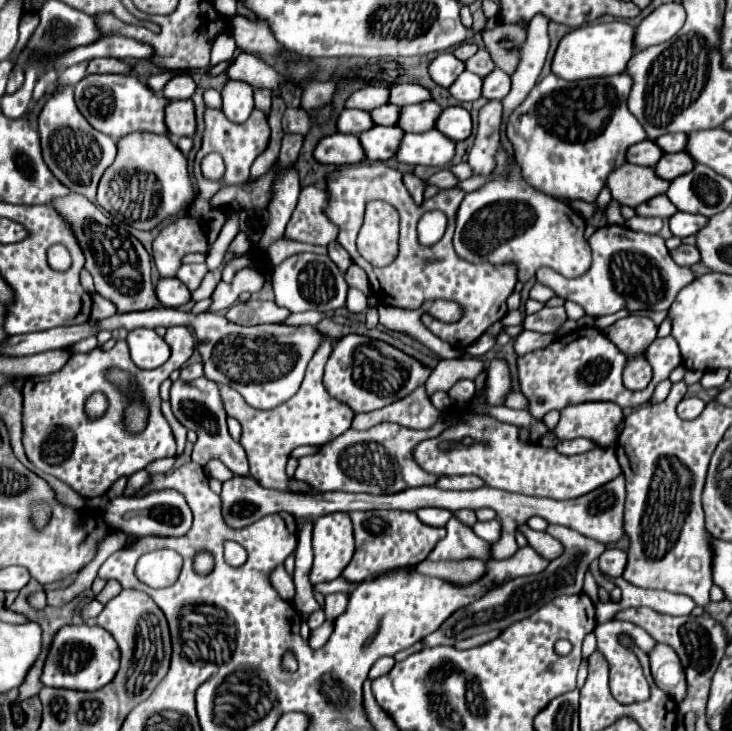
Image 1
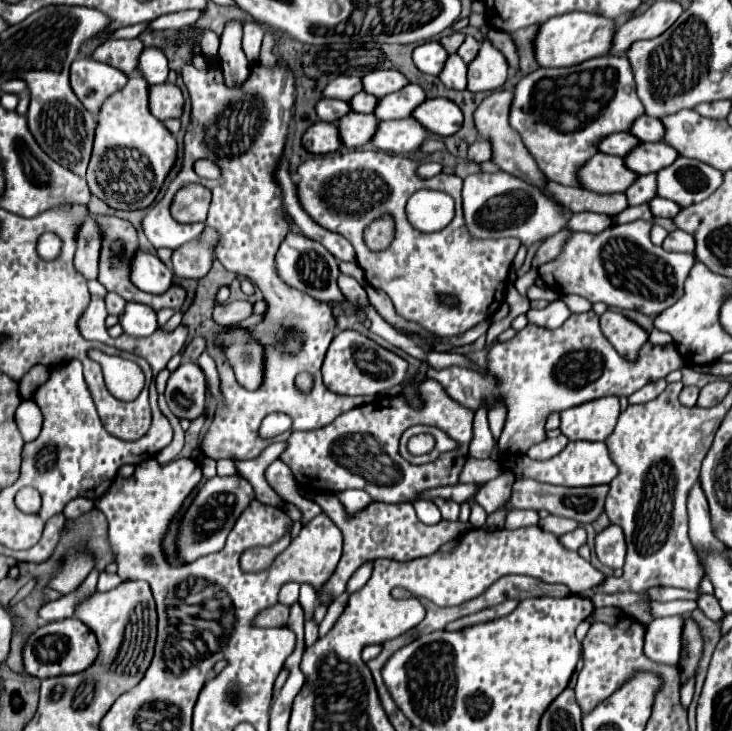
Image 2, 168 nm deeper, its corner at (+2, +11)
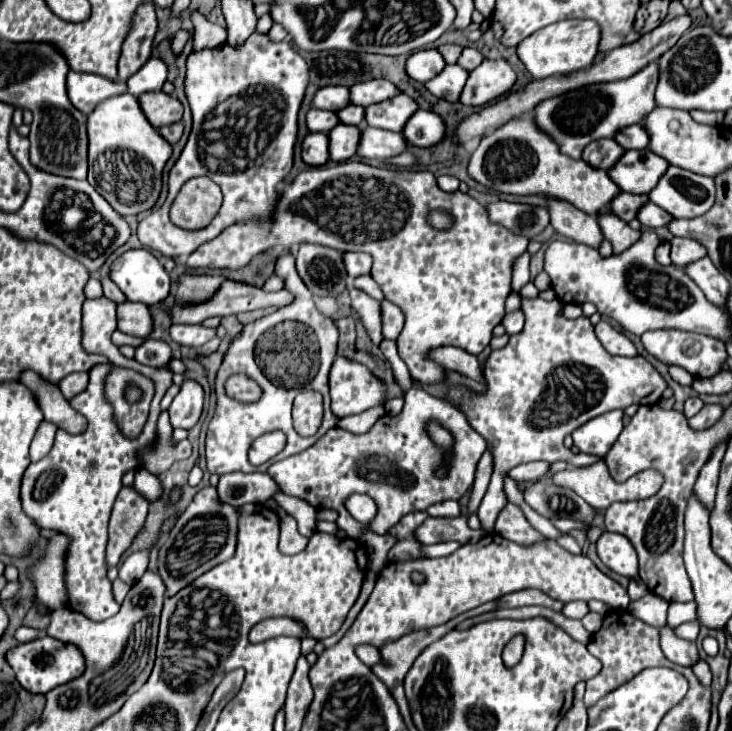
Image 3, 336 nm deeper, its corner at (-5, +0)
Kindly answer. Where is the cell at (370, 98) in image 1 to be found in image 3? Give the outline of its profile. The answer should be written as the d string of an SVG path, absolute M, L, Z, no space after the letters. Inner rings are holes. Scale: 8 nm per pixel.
M324 87L312 99L312 107L328 109L334 113L342 111L348 105L350 105L350 89L348 87Z

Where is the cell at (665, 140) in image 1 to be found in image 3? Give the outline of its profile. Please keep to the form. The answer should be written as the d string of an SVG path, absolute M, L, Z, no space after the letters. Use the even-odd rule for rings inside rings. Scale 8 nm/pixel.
M632 125L620 131L620 135L616 135L616 141L620 141L624 149L648 149L650 135L644 125Z

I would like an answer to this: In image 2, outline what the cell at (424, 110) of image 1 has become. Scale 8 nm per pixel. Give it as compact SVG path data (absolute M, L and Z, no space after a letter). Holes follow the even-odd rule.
M407 84L405 88L401 88L401 92L393 92L389 96L379 98L373 114L377 116L377 120L409 118L423 100L425 100L423 88L417 84Z

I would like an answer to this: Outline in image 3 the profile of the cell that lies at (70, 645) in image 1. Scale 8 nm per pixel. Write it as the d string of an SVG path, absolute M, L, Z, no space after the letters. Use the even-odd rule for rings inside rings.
M50 635L34 639L34 641L24 643L24 645L16 645L14 649L8 651L6 661L16 671L16 679L20 681L20 685L30 693L48 693L50 689L80 677L86 669L84 655L76 645L62 643Z

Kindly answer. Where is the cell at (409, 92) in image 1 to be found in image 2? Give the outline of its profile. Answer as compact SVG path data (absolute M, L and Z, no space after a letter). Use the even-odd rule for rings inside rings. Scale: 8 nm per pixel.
M373 70L365 78L361 78L361 84L363 84L363 92L381 98L381 96L401 90L409 82L397 70Z

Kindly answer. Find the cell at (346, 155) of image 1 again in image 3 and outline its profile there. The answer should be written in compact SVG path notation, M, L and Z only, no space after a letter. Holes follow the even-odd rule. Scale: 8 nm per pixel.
M310 133L302 143L302 159L312 165L320 167L326 165L330 159L330 141L326 133Z

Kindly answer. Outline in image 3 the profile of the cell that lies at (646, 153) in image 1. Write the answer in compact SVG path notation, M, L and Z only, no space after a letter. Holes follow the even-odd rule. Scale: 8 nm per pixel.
M600 139L584 149L584 161L604 171L612 169L622 155L624 155L624 147L620 147L620 143L616 143L614 139Z

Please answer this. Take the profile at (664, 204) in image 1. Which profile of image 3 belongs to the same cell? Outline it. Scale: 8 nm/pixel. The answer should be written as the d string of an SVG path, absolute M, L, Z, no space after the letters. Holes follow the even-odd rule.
M620 193L620 195L608 205L608 209L610 209L612 213L616 213L616 215L618 215L620 219L624 219L624 221L632 221L632 219L636 219L640 207L646 205L648 201L650 201L648 195L628 195L628 193Z

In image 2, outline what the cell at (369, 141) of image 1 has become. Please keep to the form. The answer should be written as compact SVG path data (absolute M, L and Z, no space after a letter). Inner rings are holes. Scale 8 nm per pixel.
M349 112L337 122L337 130L341 130L341 140L345 148L359 148L369 144L373 132L377 128L377 118L373 114L357 114Z

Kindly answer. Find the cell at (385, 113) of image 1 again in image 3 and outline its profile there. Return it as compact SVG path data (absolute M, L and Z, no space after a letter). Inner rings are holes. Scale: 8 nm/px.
M348 105L344 111L338 111L338 117L346 125L362 125L364 123L364 107Z

